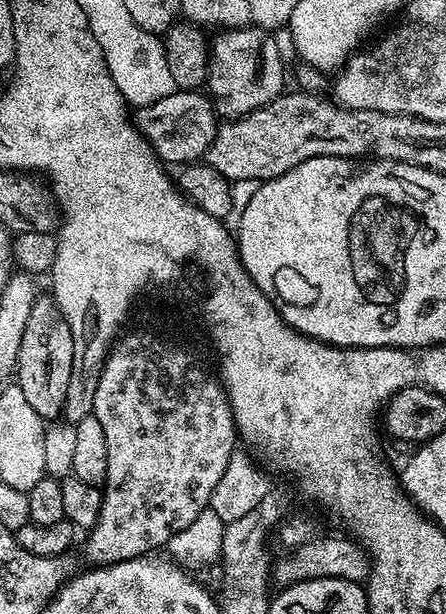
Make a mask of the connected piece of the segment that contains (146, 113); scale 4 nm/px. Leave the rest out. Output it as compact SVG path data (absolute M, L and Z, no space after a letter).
M172 91L165 95L165 99L157 99L152 105L144 105L138 110L139 113L134 114L134 124L146 137L160 161L183 167L206 158L221 121L220 118L215 118L217 109L212 98L202 97L203 95L199 91Z

